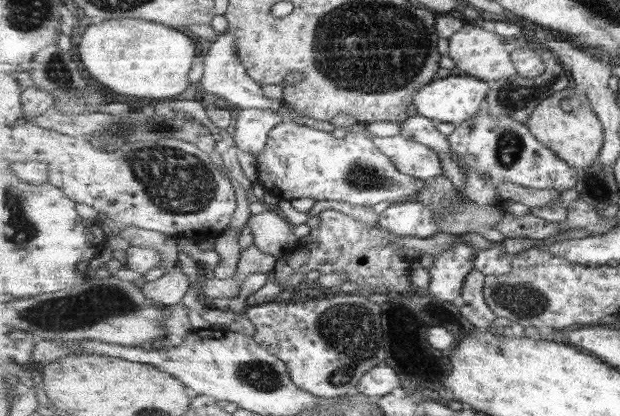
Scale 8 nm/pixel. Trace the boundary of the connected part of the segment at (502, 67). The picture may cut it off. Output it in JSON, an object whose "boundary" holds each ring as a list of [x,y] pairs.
{"boundary":[[[480,21],[466,22],[465,26],[448,41],[449,57],[454,61],[455,67],[465,74],[487,82],[516,76],[517,68],[512,62],[511,52],[507,49],[504,38],[490,26]]]}

